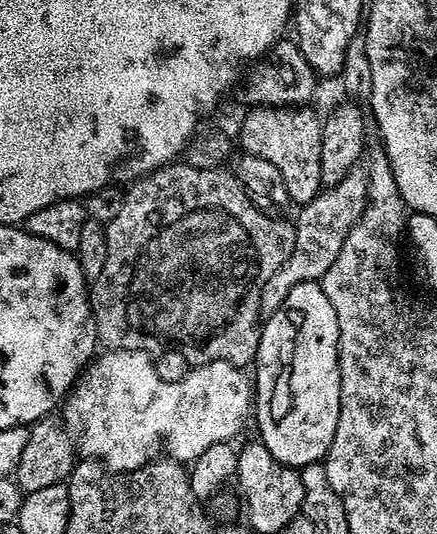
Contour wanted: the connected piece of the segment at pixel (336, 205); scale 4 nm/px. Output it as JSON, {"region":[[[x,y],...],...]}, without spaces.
{"region":[[[363,168],[351,169],[342,179],[342,183],[327,186],[310,204],[303,206],[294,217],[296,234],[294,235],[294,251],[274,275],[262,287],[260,296],[261,314],[270,315],[282,307],[286,295],[298,287],[298,283],[307,281],[319,282],[330,271],[334,259],[338,259],[338,251],[342,251],[342,243],[346,243],[346,235],[360,221],[364,208],[368,206],[368,174]]]}

